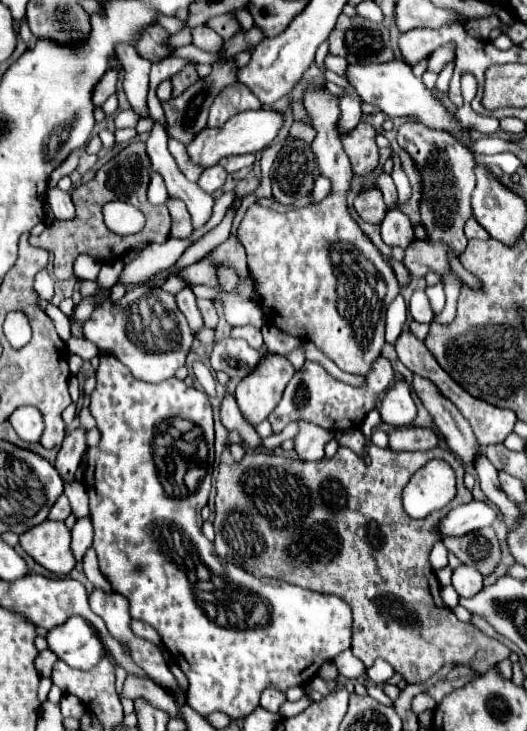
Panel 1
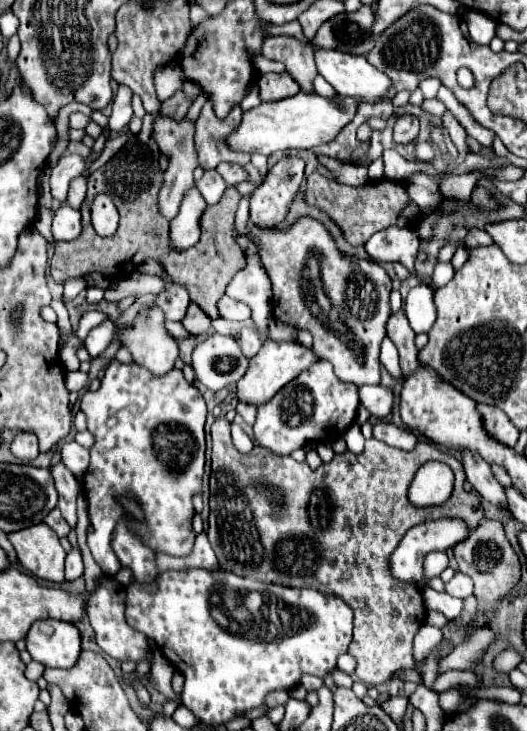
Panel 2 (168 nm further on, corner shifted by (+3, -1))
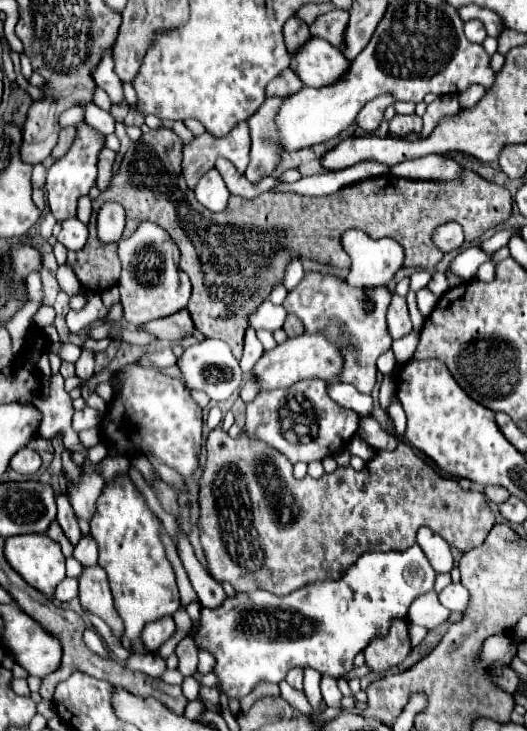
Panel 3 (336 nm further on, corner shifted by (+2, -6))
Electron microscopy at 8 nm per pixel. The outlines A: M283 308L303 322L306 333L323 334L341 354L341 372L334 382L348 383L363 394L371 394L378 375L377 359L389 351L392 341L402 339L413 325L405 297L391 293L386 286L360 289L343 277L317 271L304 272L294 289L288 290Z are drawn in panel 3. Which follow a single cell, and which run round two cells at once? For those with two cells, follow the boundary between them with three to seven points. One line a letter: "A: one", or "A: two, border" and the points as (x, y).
A: two, border (394, 294), (388, 304), (385, 316), (387, 332), (392, 340)

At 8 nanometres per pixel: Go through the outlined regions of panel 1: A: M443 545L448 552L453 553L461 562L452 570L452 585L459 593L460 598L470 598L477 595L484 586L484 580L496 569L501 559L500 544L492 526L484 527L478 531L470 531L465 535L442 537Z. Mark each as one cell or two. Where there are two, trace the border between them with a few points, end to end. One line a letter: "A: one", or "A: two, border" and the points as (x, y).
A: two, border (461, 564), (469, 564), (485, 578)

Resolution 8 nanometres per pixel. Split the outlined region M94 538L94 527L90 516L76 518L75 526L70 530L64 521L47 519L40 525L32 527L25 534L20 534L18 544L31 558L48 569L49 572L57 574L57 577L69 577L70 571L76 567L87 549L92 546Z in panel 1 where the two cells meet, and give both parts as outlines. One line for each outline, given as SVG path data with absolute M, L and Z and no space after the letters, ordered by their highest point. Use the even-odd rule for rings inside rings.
M90 516L76 518L75 526L71 529L72 551L75 559L80 562L87 549L92 546L94 527Z
M47 519L40 525L32 527L25 534L20 534L18 544L31 558L48 569L49 572L57 574L57 577L69 577L70 571L79 562L75 559L72 551L72 534L64 521Z

